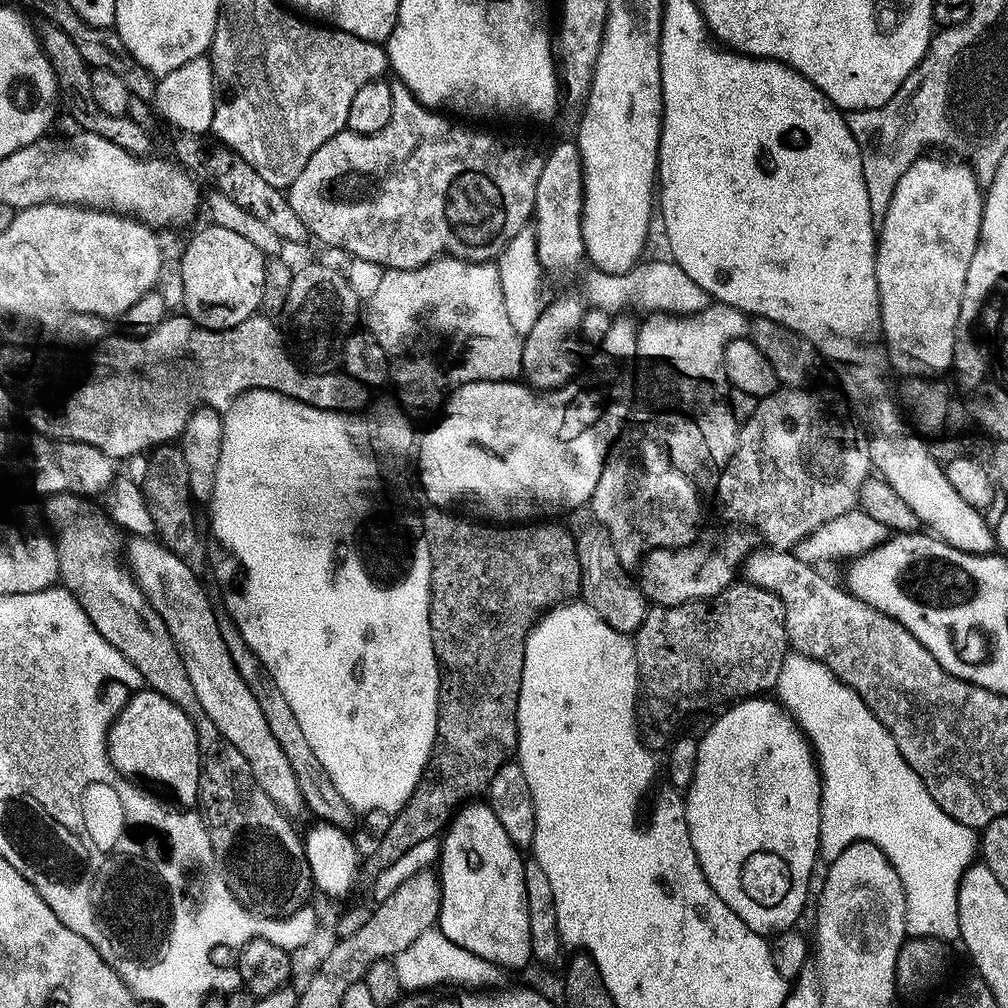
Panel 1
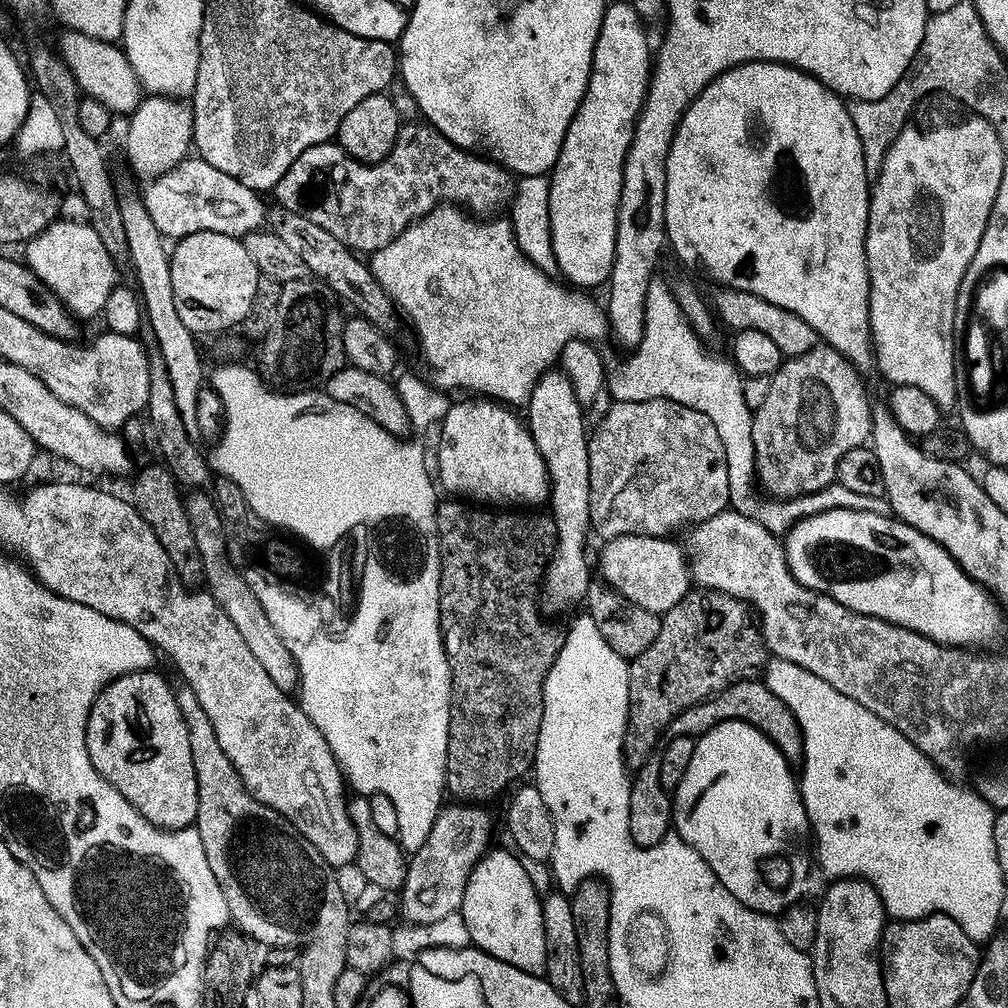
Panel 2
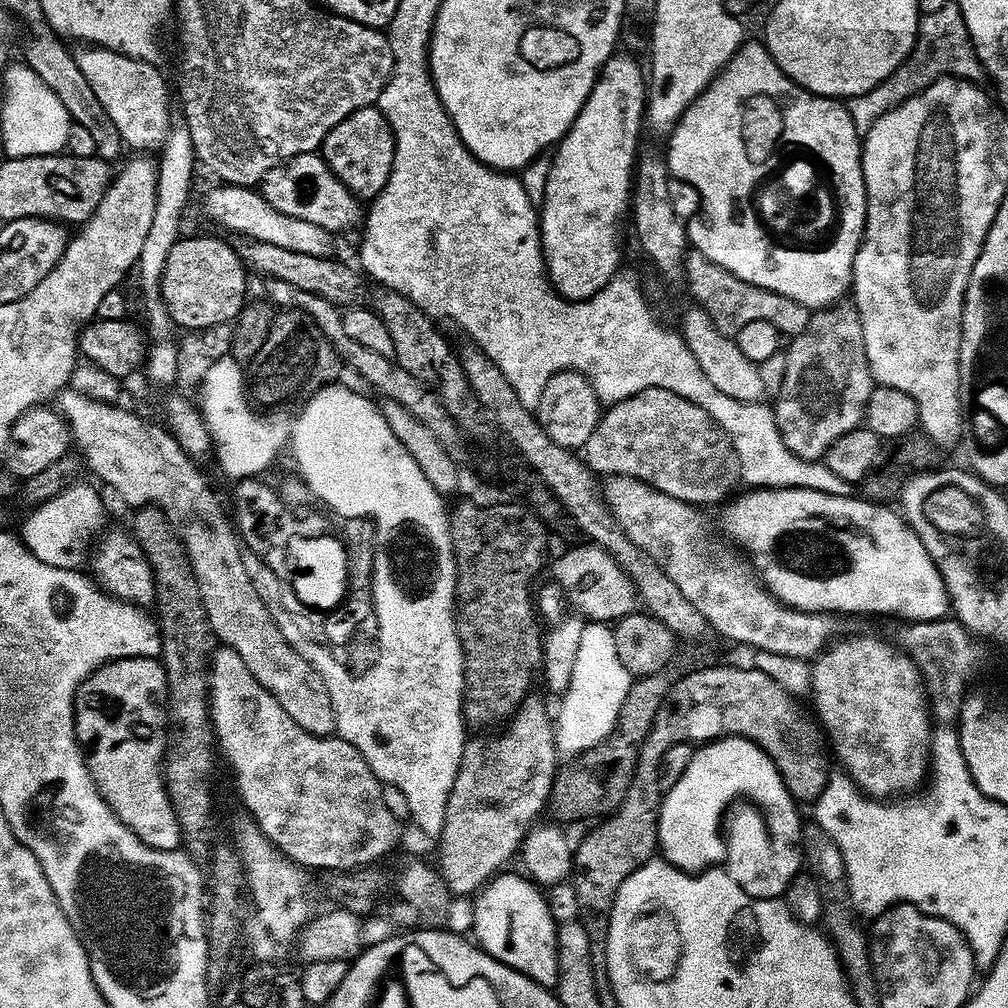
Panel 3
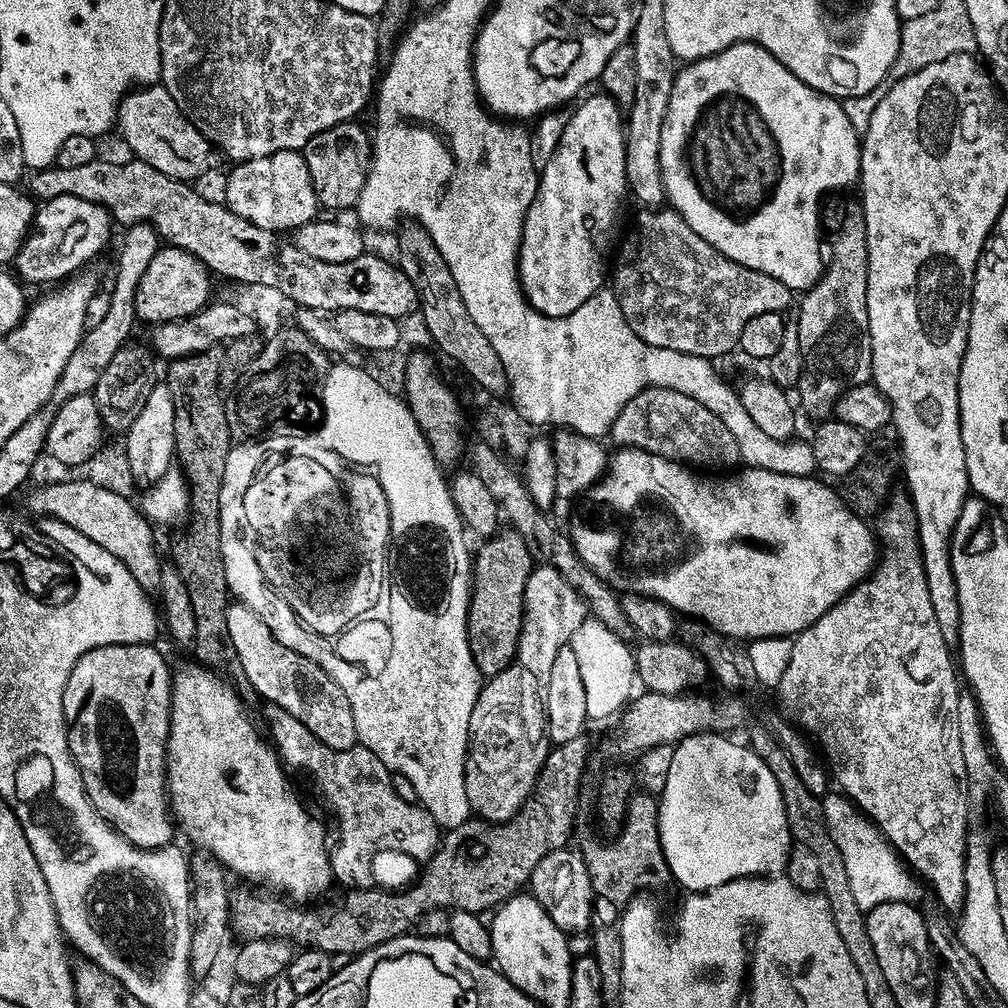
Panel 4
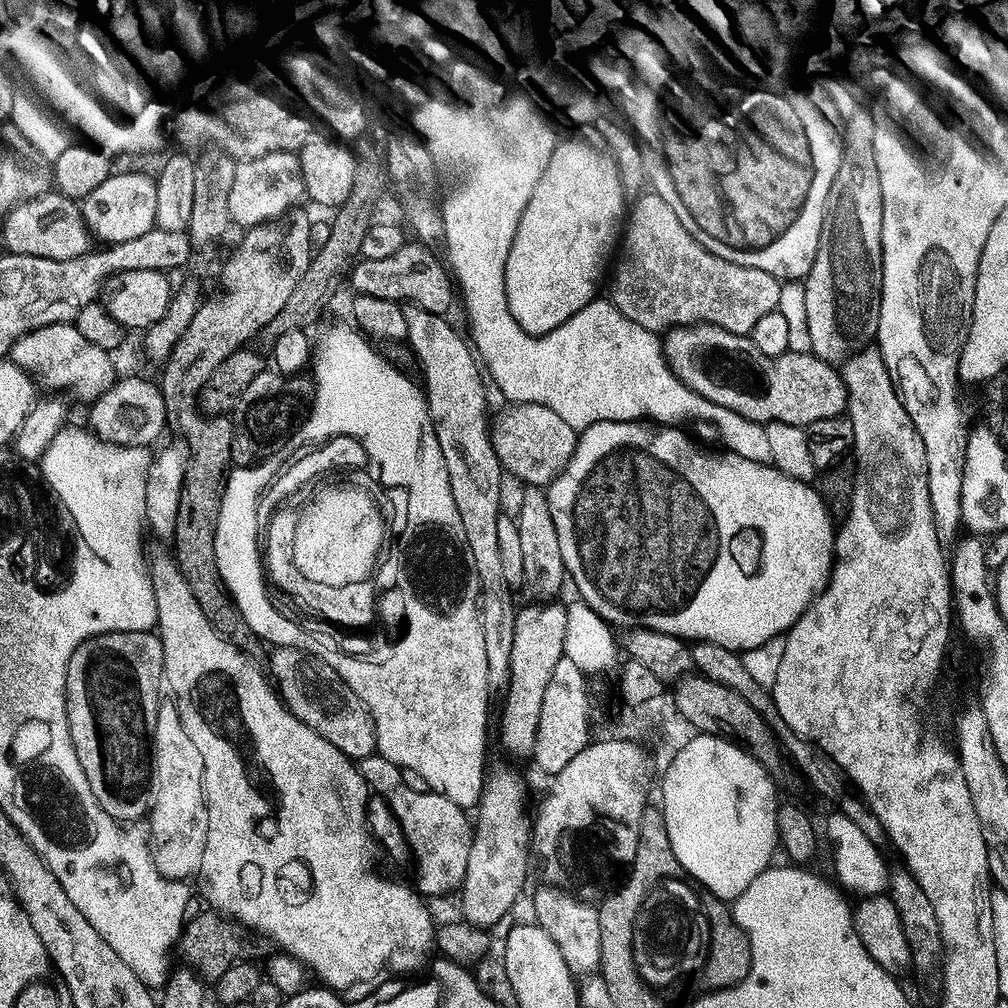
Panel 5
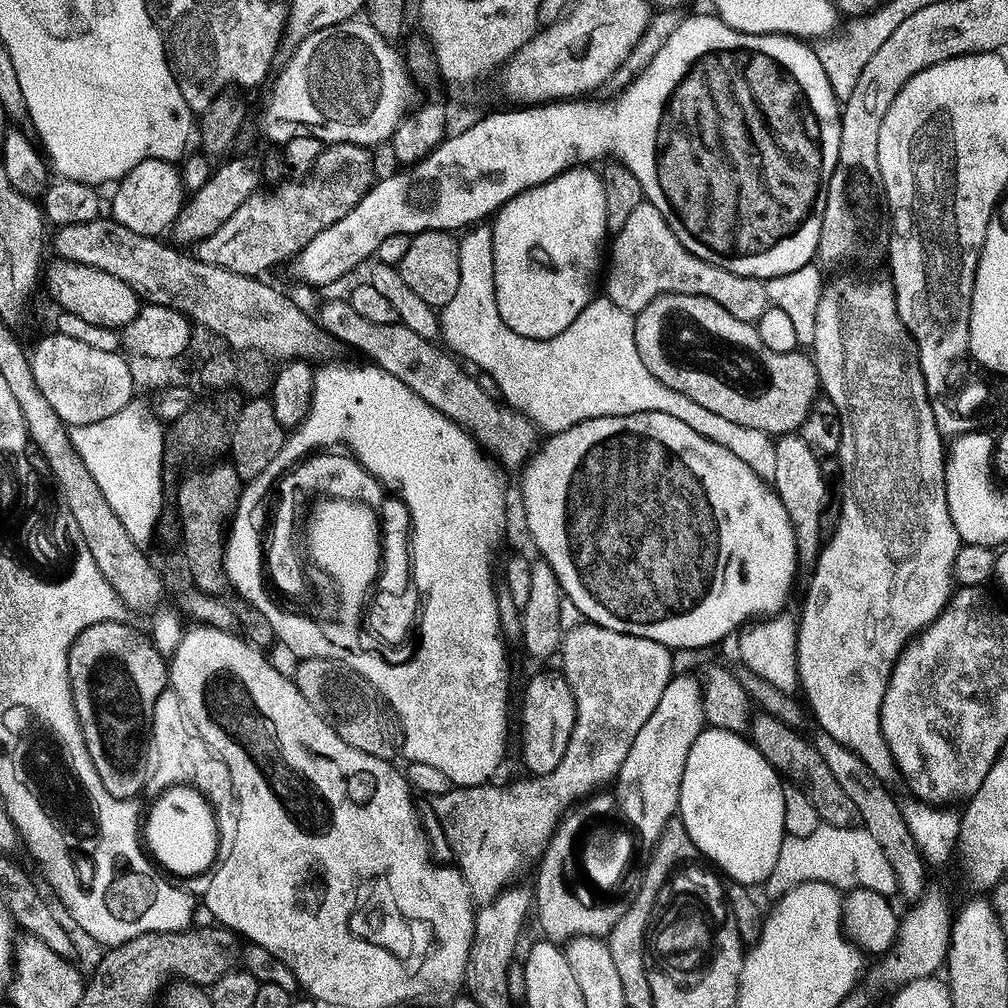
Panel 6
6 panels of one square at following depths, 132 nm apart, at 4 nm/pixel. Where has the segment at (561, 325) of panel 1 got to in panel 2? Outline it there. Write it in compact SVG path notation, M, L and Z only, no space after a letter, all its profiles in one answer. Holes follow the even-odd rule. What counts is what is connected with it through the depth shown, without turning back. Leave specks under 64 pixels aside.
M546 370L536 379L534 390L526 402L528 416L526 423L528 431L532 433L534 442L544 459L544 465L548 468L548 482L550 485L550 515L556 527L556 549L544 569L542 581L542 604L545 609L552 612L564 612L572 608L576 603L583 601L588 594L588 556L584 553L584 543L590 537L590 466L588 465L588 441L589 433L584 433L584 416L582 405L574 394L574 386L570 386L570 378L562 370Z

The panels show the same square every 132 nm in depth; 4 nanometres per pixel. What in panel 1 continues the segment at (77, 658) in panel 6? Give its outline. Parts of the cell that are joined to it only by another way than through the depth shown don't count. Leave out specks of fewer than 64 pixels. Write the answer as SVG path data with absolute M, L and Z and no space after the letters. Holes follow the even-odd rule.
M136 690L124 704L121 712L115 713L108 726L108 757L114 766L127 780L143 782L145 785L157 784L164 792L169 792L180 806L192 806L200 799L200 751L198 738L190 718L162 694L151 690Z

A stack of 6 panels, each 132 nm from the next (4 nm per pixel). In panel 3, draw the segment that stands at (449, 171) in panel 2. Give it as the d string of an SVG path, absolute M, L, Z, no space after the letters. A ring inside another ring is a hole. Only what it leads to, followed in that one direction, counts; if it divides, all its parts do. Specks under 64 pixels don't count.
M303 152L302 154L298 154L297 156L292 156L285 163L279 164L278 166L274 166L272 169L268 171L267 174L264 175L264 179L260 181L258 185L258 191L261 196L266 198L266 202L270 202L270 206L274 206L274 210L282 210L282 214L290 214L290 218L302 218L302 222L314 222L314 226L322 226L327 232L331 232L333 234L339 234L343 228L352 228L361 223L362 220L362 208L360 212L360 204L361 201L350 192L341 180L339 180L334 173L330 170L330 166L327 162L324 161L324 157L317 154L316 152Z

